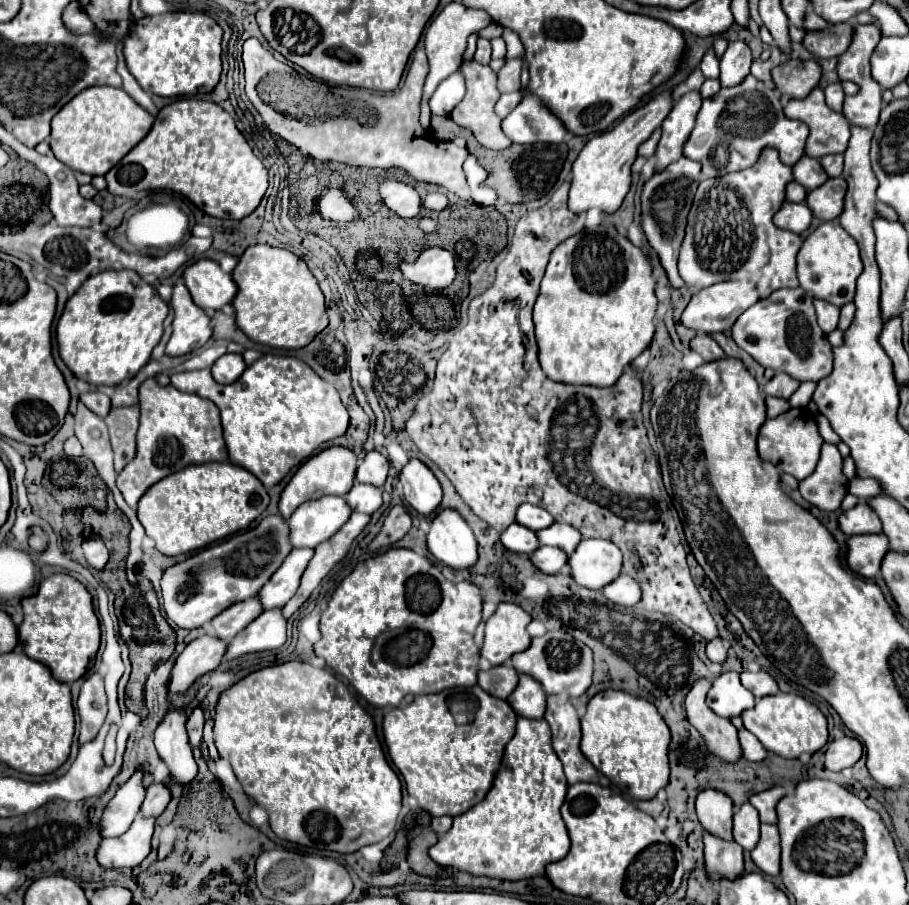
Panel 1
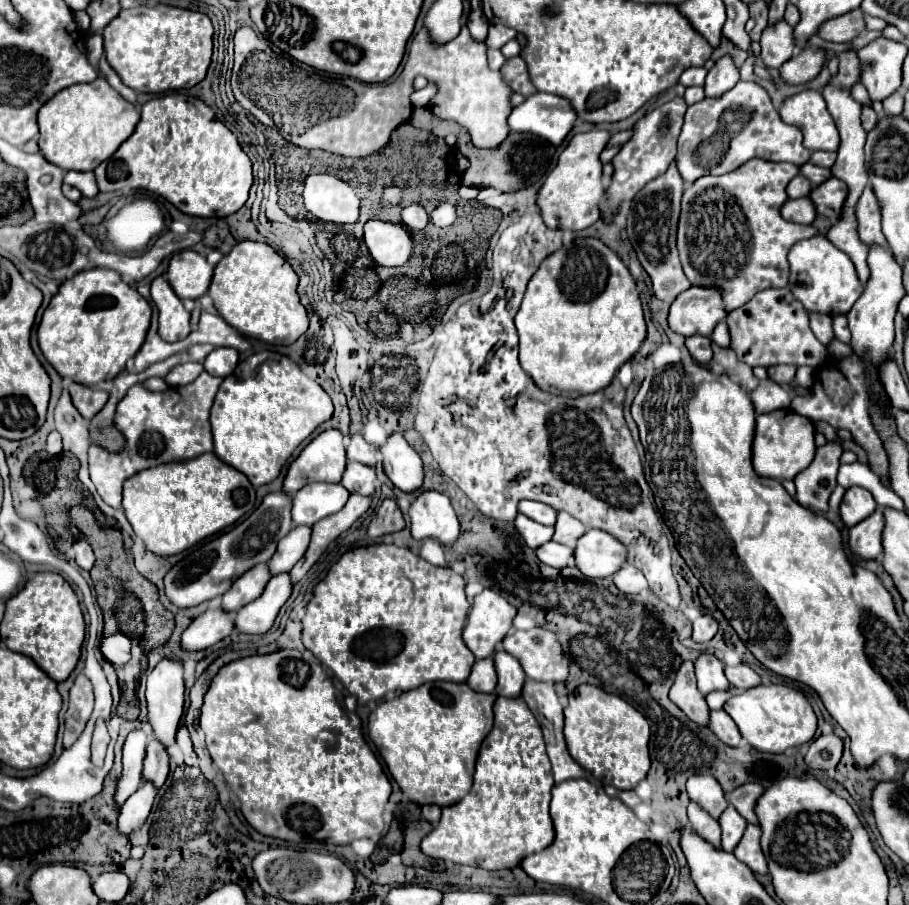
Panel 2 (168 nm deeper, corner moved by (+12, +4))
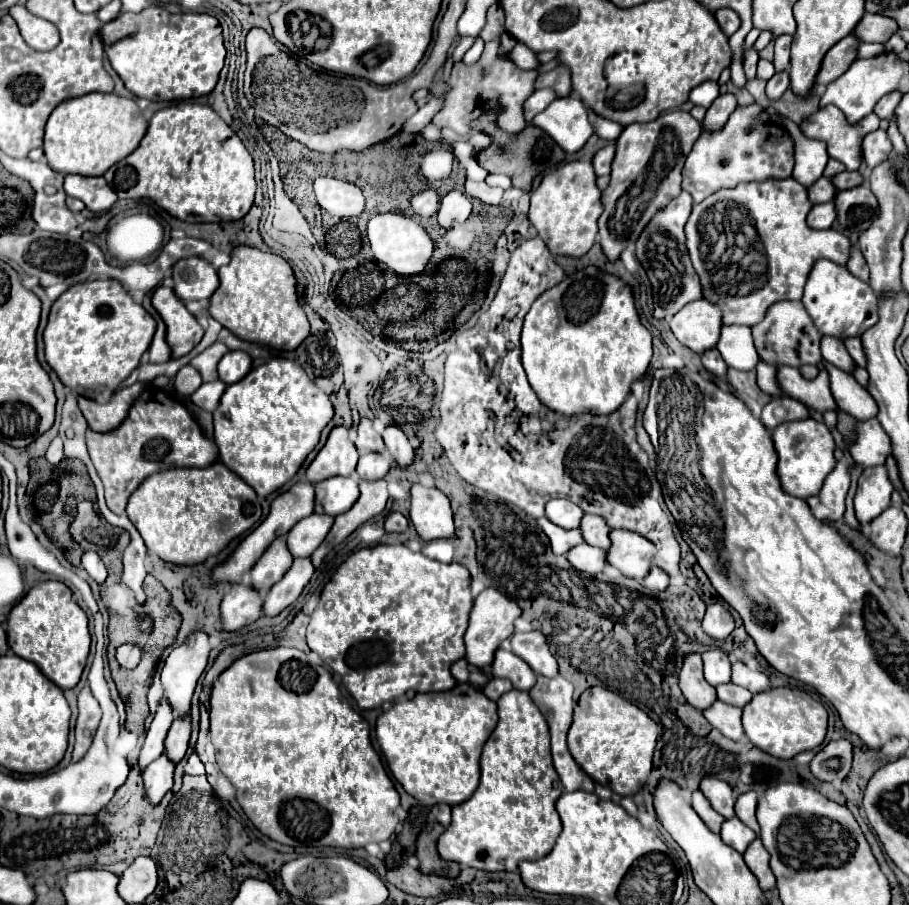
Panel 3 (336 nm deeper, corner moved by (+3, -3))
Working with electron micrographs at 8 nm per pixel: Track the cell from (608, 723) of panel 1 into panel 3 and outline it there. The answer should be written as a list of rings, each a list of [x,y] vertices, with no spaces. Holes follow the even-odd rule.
[[[591,687],[577,701],[569,729],[569,751],[595,783],[611,787],[621,797],[635,795],[647,783],[653,769],[653,749],[659,731],[661,725],[633,703],[603,687]]]

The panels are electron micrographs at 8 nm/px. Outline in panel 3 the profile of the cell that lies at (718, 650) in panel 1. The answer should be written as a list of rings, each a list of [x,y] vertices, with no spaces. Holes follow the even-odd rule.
[[[715,603],[715,605],[707,607],[705,619],[703,619],[703,631],[709,637],[713,637],[713,639],[727,639],[733,629],[735,629],[735,621],[733,621],[731,613],[723,605]]]

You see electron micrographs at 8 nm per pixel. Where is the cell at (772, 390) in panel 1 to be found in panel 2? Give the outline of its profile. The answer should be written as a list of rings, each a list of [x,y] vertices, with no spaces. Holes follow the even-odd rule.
[[[772,366],[768,368],[770,378],[778,384],[790,384],[796,376],[796,366]]]

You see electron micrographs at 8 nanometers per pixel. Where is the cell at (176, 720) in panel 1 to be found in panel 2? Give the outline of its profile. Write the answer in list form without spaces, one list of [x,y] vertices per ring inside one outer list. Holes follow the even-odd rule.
[[[162,658],[146,682],[148,718],[156,738],[168,748],[176,740],[184,706],[184,662]]]

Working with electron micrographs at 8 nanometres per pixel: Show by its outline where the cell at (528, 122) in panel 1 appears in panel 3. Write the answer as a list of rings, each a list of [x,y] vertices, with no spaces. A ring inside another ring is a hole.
[[[575,95],[555,99],[545,111],[533,117],[531,125],[545,131],[567,155],[577,153],[593,135],[587,109]]]

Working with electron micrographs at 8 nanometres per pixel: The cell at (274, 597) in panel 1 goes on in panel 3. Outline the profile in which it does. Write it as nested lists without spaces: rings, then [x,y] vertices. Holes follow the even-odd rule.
[[[315,513],[301,519],[301,523],[297,523],[287,535],[289,553],[295,559],[311,557],[313,551],[323,543],[331,525],[333,525],[333,517],[317,517]]]

